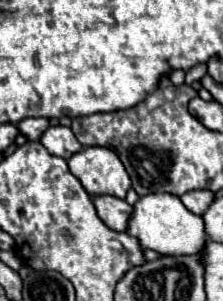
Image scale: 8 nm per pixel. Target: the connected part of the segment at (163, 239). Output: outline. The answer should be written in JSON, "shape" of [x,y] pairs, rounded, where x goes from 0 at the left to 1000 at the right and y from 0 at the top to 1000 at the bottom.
{"shape":[[[659,645],[623,658],[578,718],[570,777],[623,797],[632,824],[677,824],[704,844],[874,844],[928,804],[910,724],[848,704],[776,645]]]}

